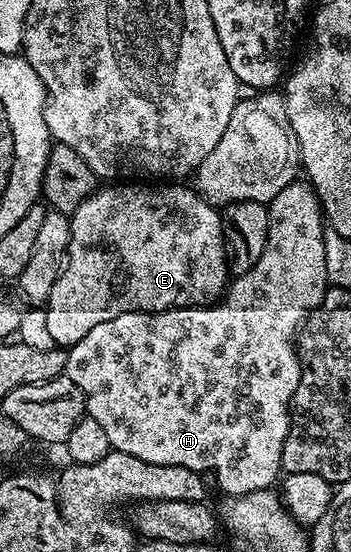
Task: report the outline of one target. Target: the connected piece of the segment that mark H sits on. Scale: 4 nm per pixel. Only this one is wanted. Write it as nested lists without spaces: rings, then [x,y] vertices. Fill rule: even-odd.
[[[308,181],[288,184],[267,206],[269,228],[267,229],[267,245],[263,245],[263,257],[259,257],[259,261],[255,261],[255,265],[251,265],[247,273],[236,276],[228,284],[227,290],[219,301],[214,301],[204,307],[173,307],[170,311],[119,313],[119,317],[111,317],[111,321],[103,321],[95,325],[95,329],[91,329],[91,333],[87,333],[83,341],[68,348],[65,356],[65,374],[71,381],[75,381],[75,385],[79,385],[85,398],[88,418],[99,421],[100,427],[107,433],[107,441],[112,450],[119,453],[131,453],[131,457],[139,457],[139,461],[147,461],[151,465],[183,465],[183,469],[202,473],[210,471],[217,478],[218,485],[225,490],[226,496],[267,491],[278,482],[282,474],[283,441],[287,441],[289,432],[289,408],[293,405],[293,394],[301,380],[301,362],[297,359],[296,345],[298,332],[323,301],[325,292],[331,286],[327,277],[327,261],[325,260],[327,224],[321,210],[321,202],[313,186]]]

